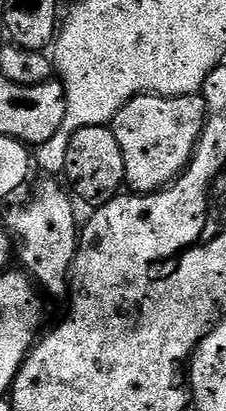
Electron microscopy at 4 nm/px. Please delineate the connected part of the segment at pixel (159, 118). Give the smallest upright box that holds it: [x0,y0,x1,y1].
[112,96,206,194]

